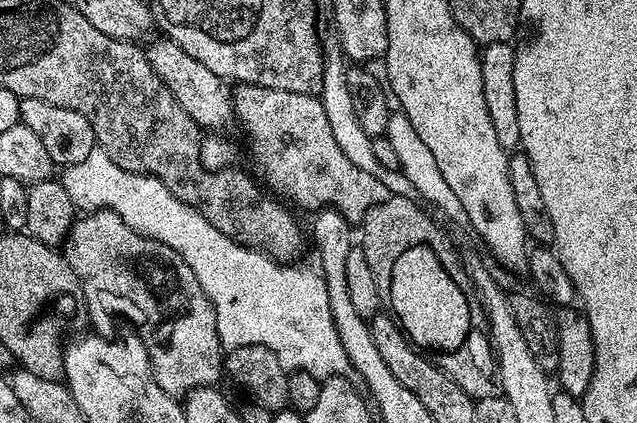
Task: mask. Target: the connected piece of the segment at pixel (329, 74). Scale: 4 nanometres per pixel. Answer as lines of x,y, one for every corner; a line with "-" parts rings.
328,35
321,41
323,50
323,80
321,82
320,99
323,102
323,109
326,110
327,121
330,122
330,130
334,140
342,149
342,154
353,162
360,170
370,174
372,178
377,178
382,186
386,186
388,193
394,196
406,196
409,198
416,196
414,186
399,170
392,166
381,166
378,158
374,157
373,150
376,147
373,139
366,135
365,131
358,125
357,114
353,106
353,98
350,80
346,78
346,57
341,50
340,40
335,35

